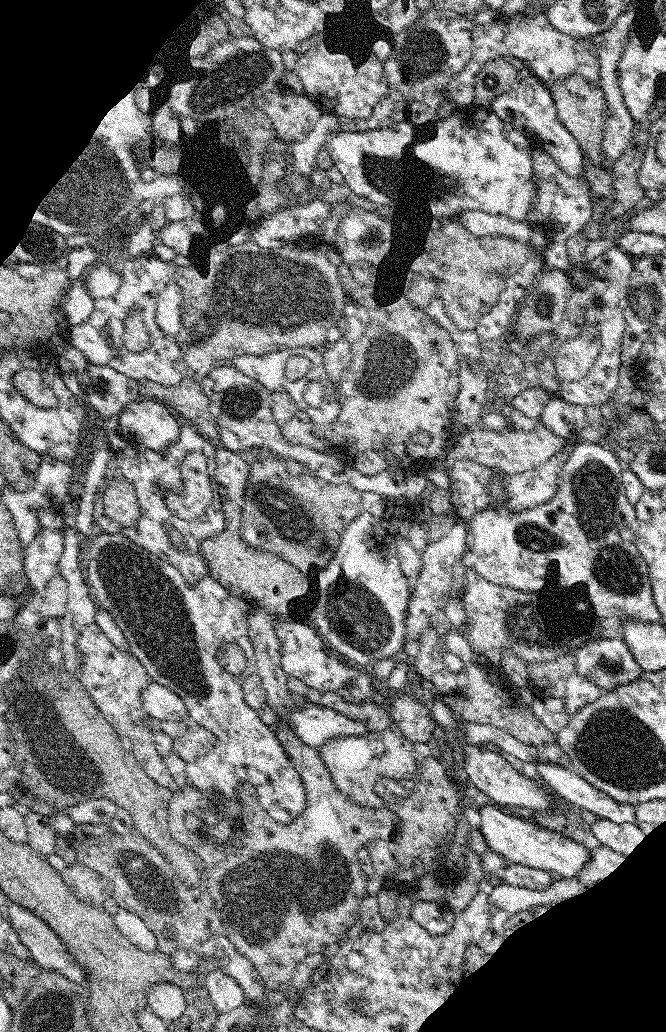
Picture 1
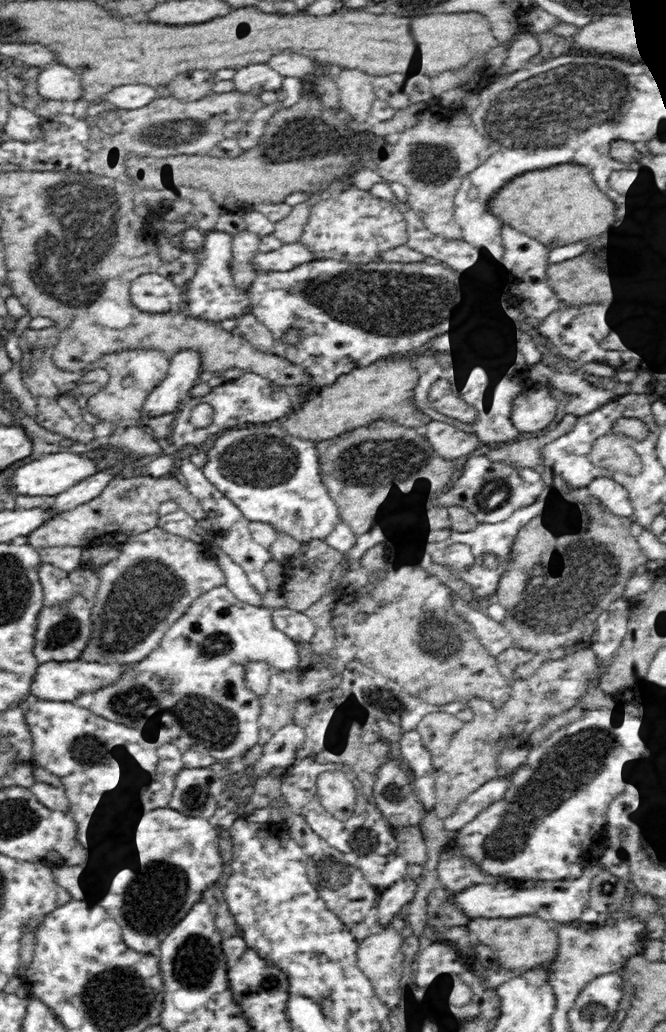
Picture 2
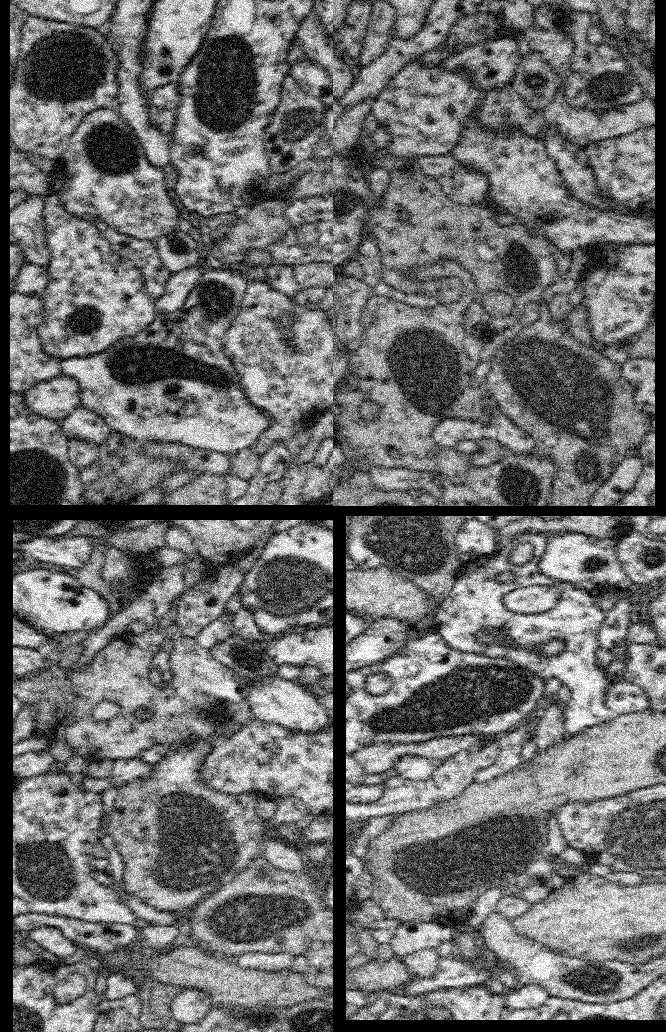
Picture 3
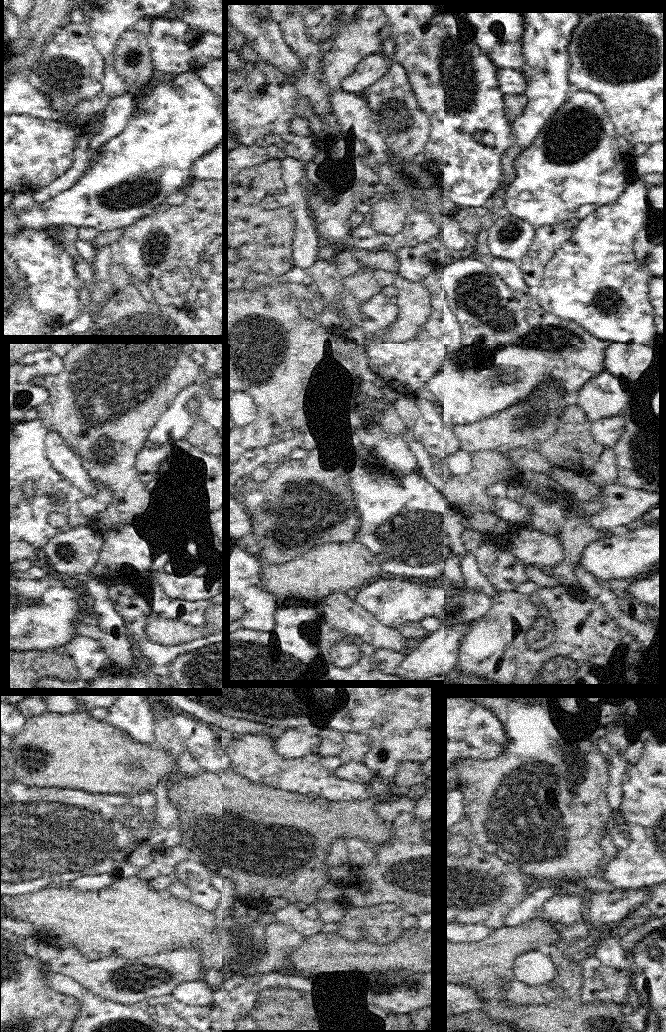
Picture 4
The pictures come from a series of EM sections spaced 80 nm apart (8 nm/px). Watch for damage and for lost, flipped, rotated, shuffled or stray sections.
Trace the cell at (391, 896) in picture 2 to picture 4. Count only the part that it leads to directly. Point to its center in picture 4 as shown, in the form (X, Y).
(374, 66)

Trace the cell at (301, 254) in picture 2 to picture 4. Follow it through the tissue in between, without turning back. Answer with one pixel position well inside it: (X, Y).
(299, 743)

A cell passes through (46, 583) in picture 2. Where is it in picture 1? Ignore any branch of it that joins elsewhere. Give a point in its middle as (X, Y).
(580, 690)

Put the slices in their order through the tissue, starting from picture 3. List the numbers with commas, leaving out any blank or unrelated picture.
3, 4, 1, 2

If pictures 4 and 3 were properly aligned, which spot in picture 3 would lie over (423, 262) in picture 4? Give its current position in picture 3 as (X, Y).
(273, 279)

